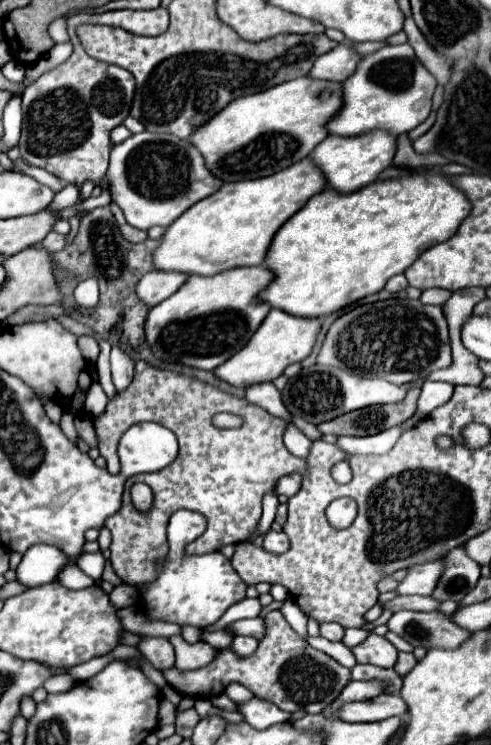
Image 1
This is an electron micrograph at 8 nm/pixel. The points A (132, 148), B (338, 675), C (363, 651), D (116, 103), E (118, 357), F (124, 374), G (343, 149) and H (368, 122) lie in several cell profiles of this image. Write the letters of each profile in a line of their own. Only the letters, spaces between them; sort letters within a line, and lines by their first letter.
A
B
C
D
E F
G
H

